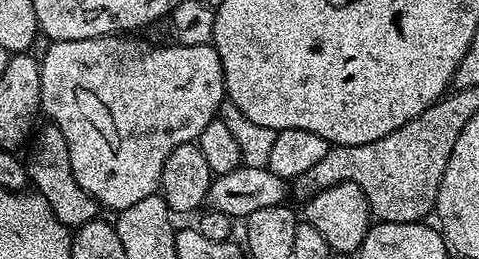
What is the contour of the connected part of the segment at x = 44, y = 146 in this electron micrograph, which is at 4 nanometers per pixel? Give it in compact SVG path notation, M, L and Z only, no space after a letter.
M52 123L46 126L32 138L28 146L29 153L25 155L24 163L27 169L28 180L36 189L36 192L45 197L50 208L54 211L54 216L59 221L71 229L76 229L87 224L87 222L98 218L101 208L95 198L89 193L85 193L77 184L73 177L71 166L69 165L69 149L65 142L64 134L58 126Z

